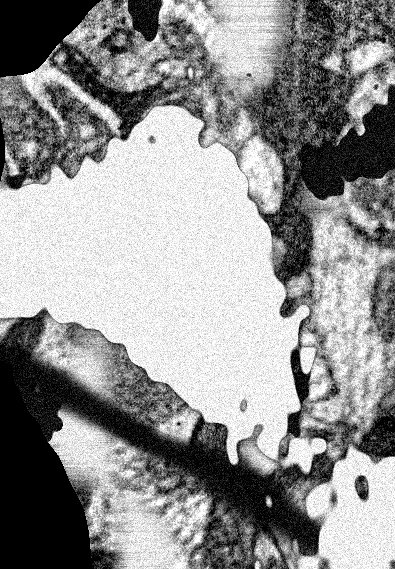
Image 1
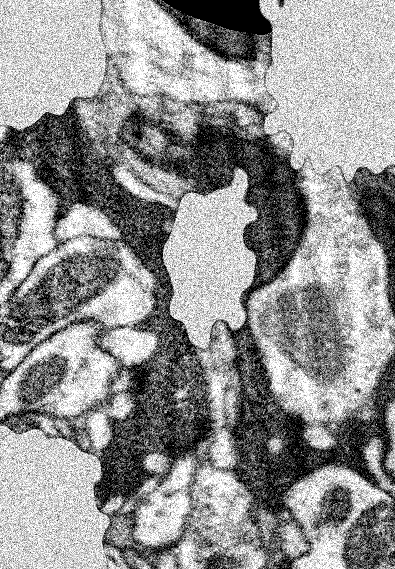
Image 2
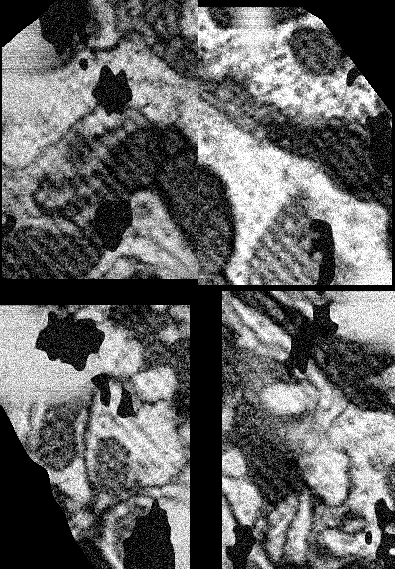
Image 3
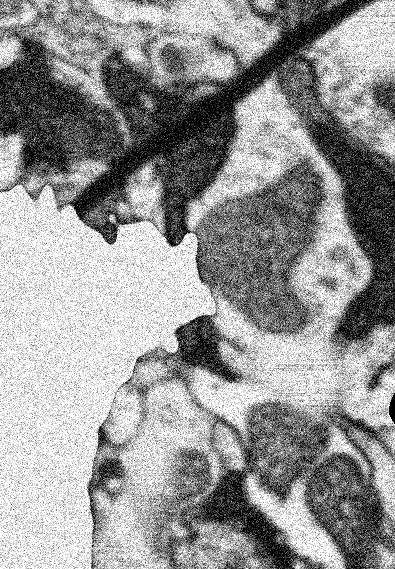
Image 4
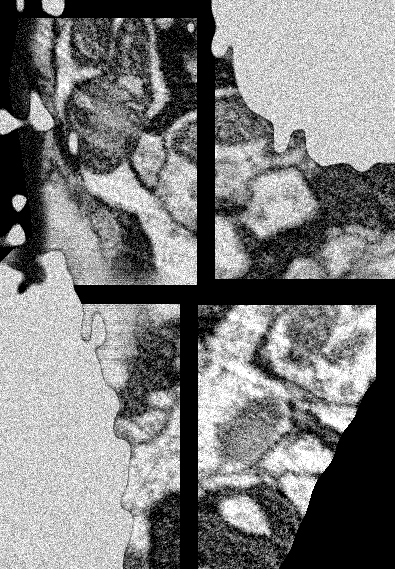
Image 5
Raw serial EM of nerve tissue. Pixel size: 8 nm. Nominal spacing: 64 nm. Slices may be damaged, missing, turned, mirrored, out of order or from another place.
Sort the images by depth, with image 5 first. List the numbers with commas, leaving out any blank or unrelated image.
5, 1, 4, 3, 2

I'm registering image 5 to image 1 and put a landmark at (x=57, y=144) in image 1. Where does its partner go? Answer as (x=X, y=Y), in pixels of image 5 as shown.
(x=102, y=70)

